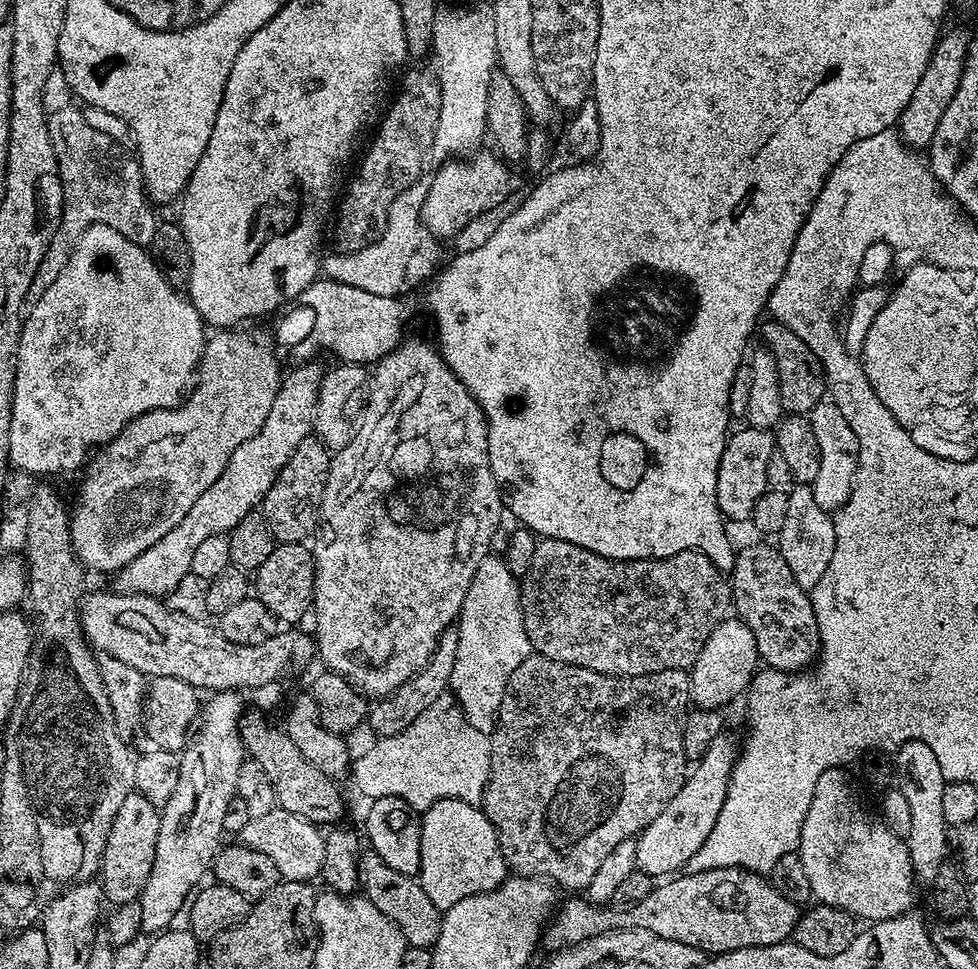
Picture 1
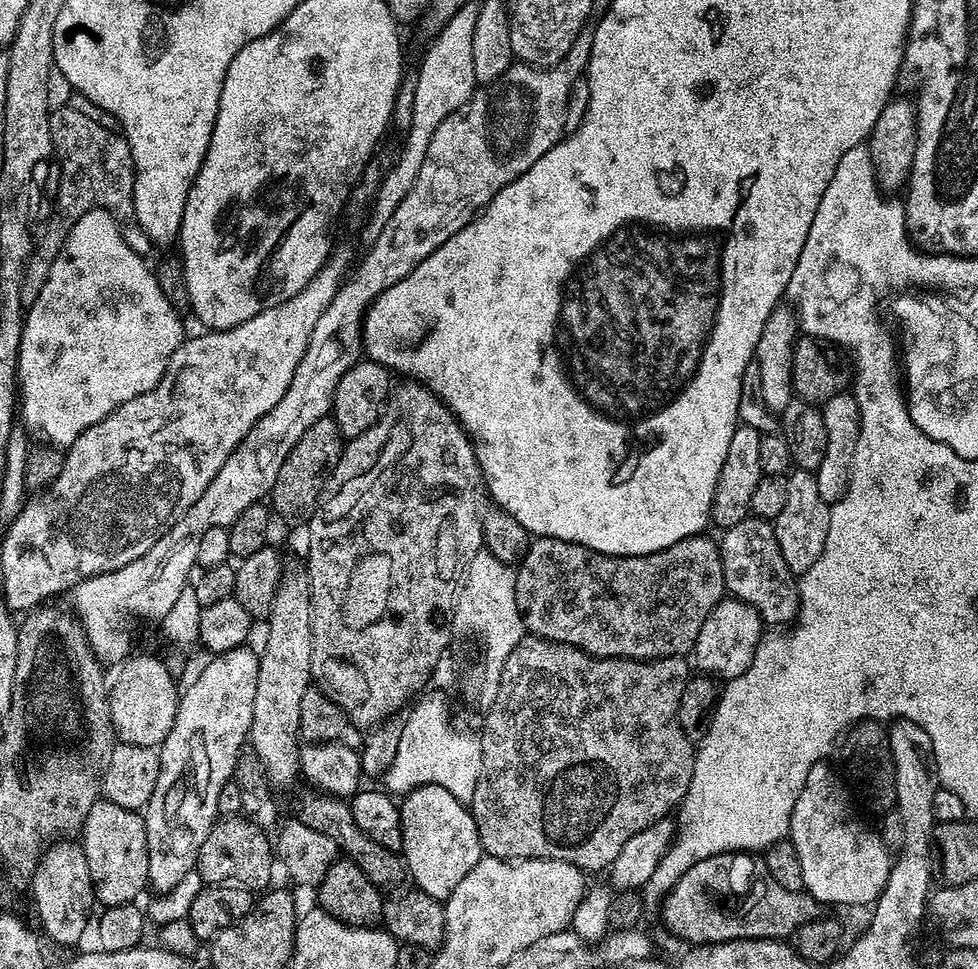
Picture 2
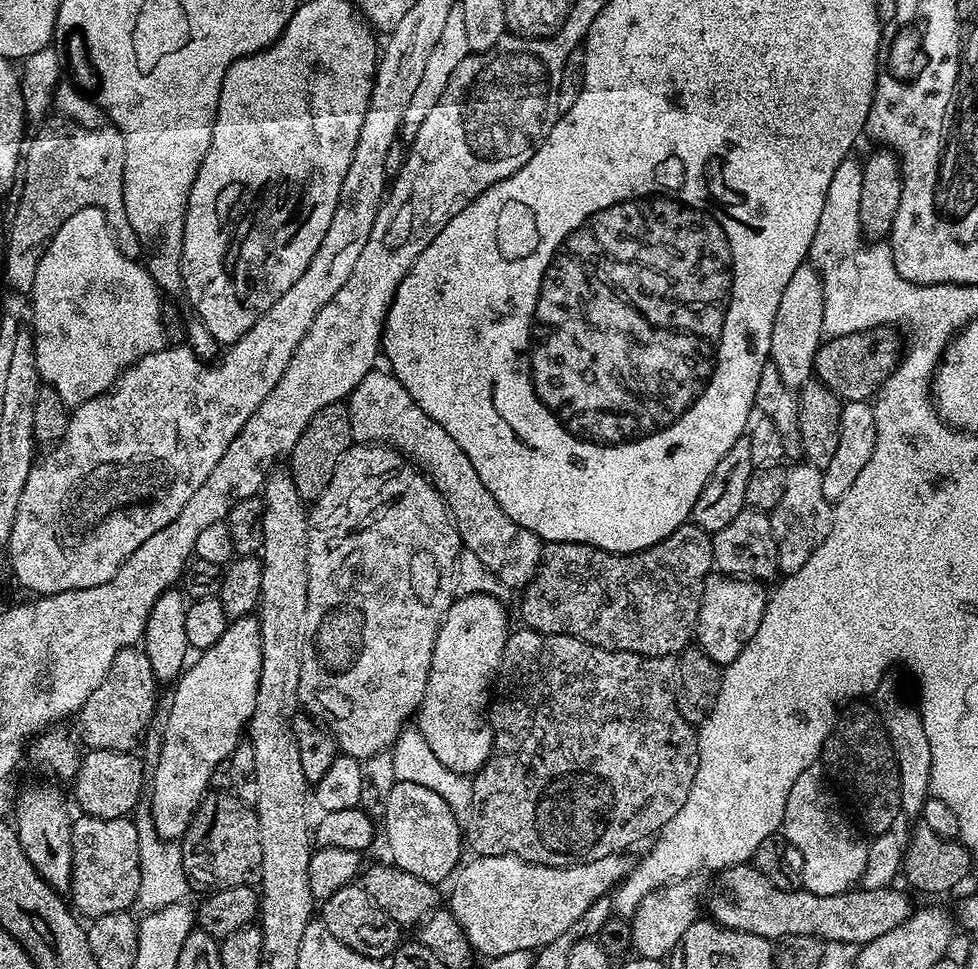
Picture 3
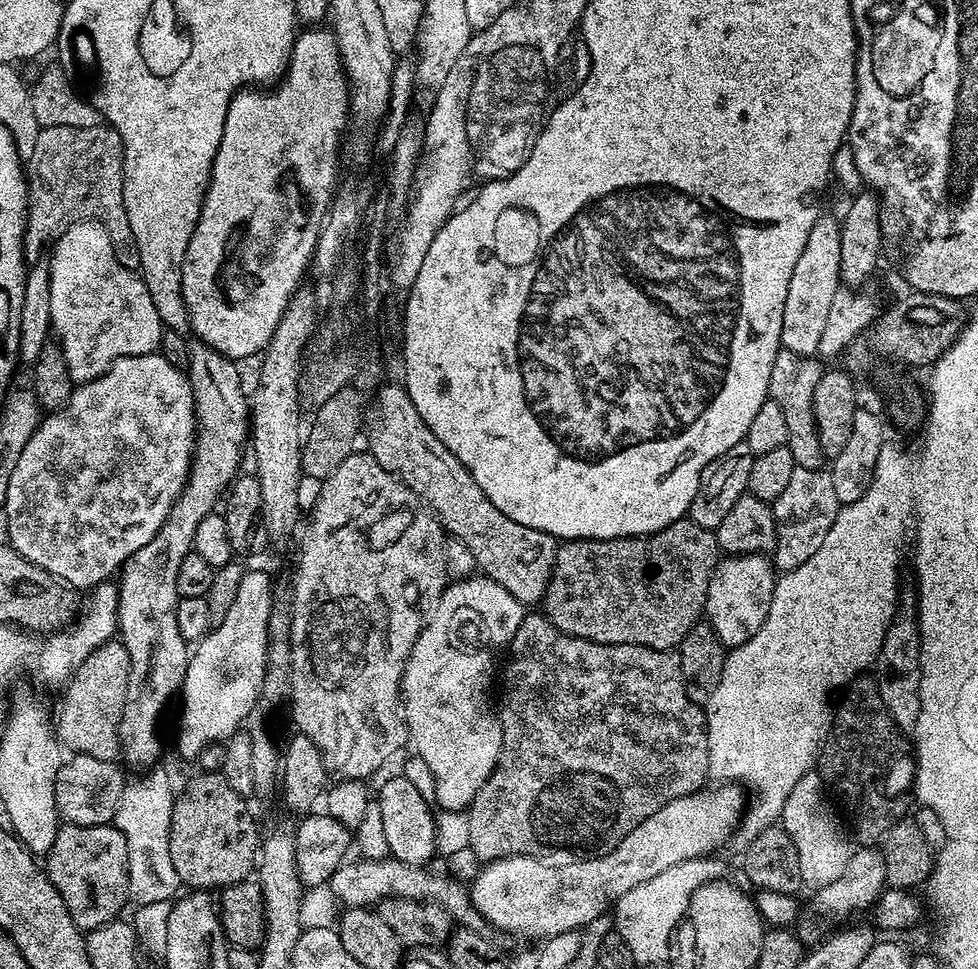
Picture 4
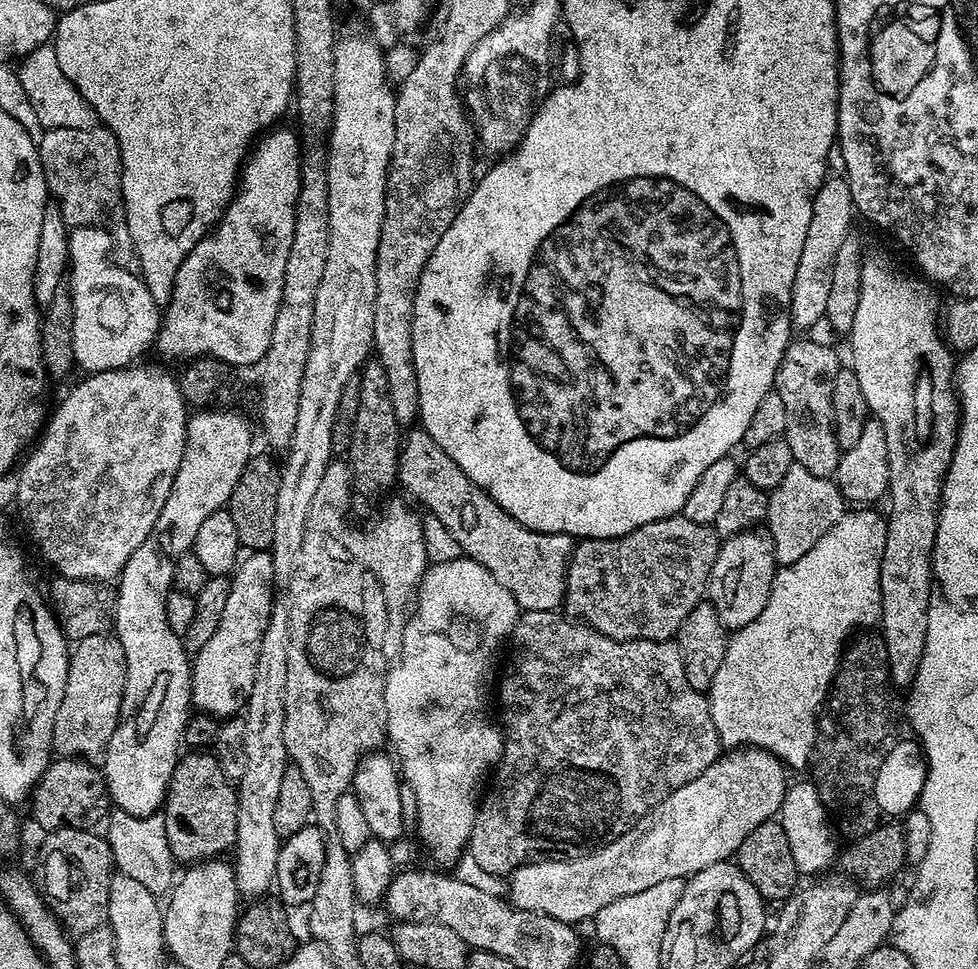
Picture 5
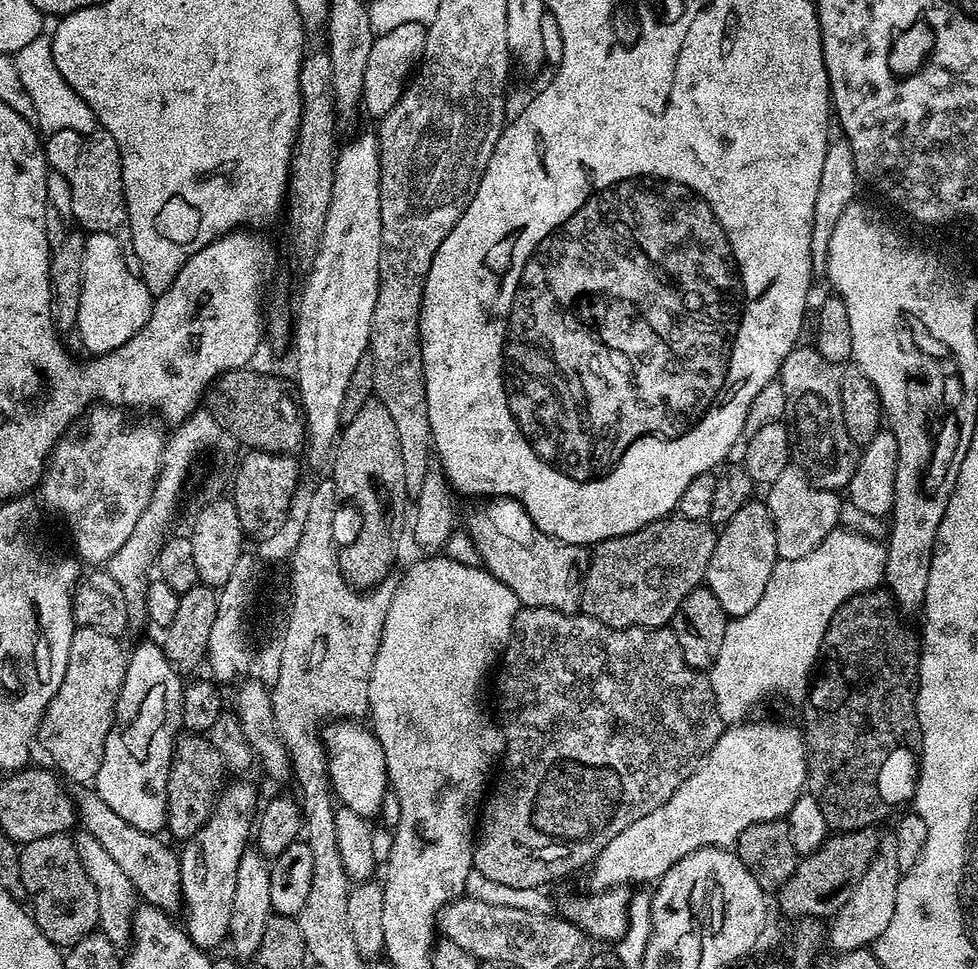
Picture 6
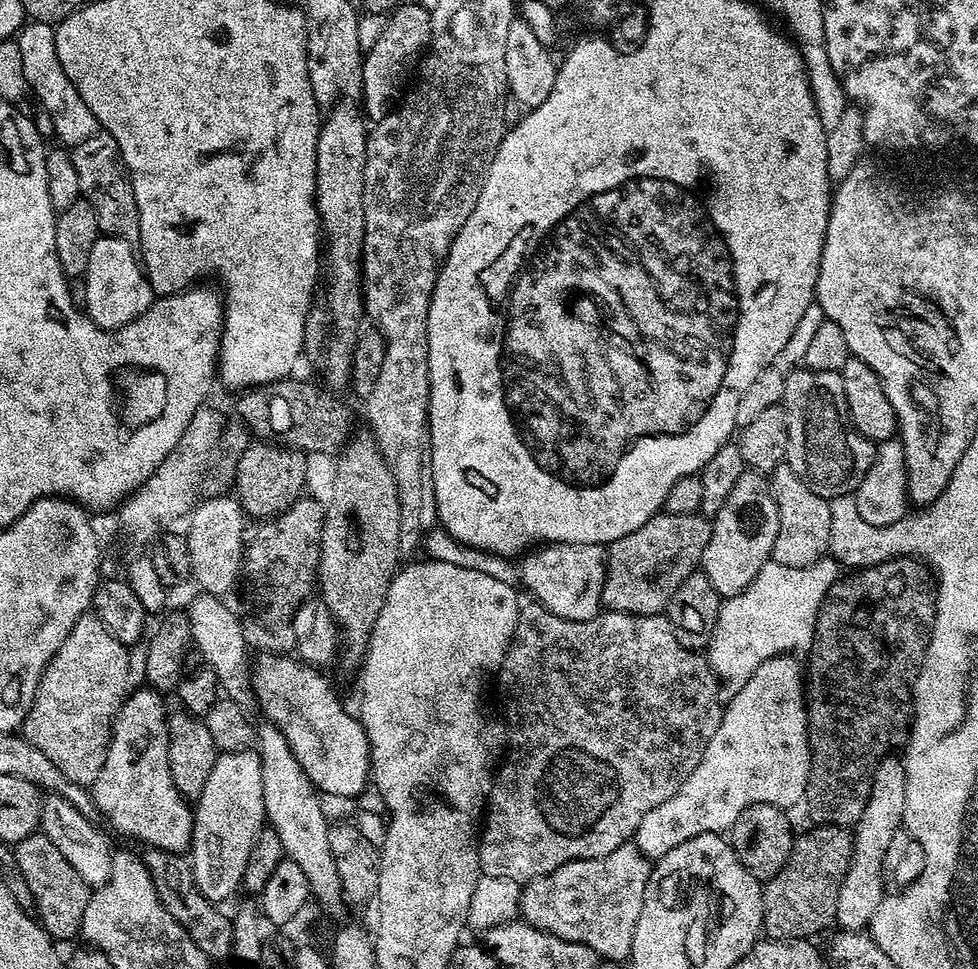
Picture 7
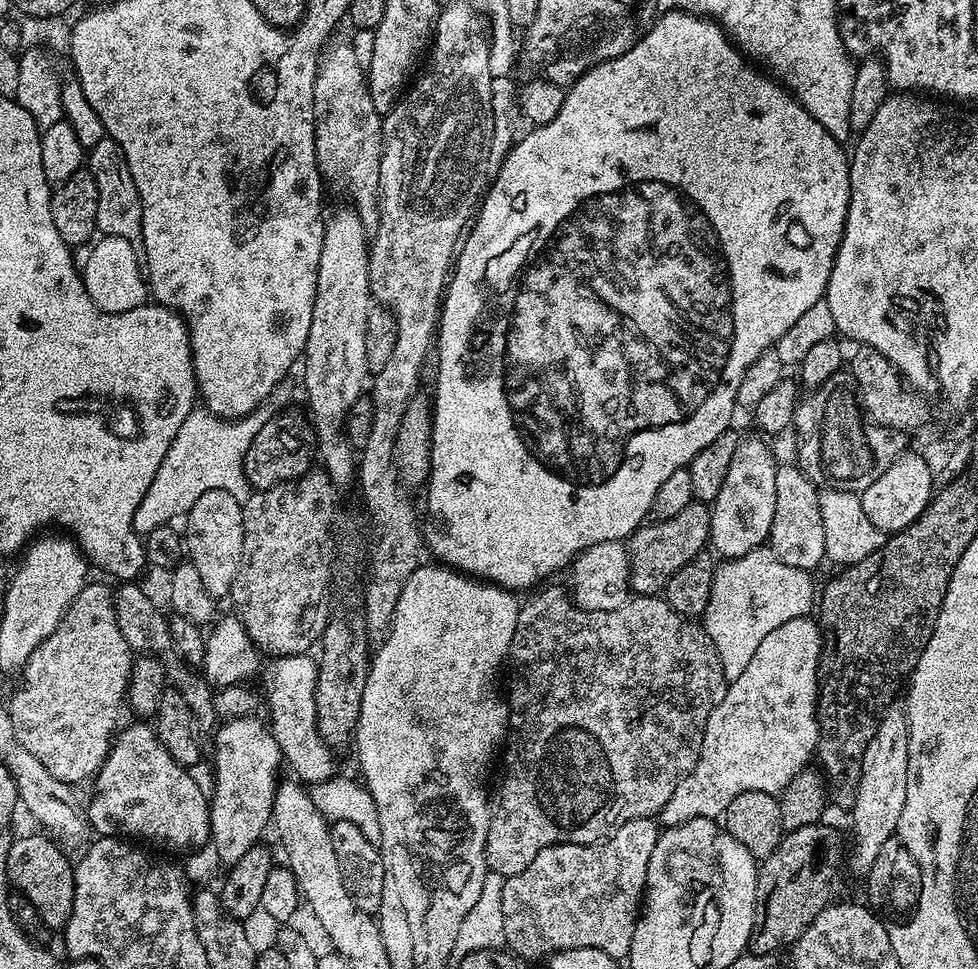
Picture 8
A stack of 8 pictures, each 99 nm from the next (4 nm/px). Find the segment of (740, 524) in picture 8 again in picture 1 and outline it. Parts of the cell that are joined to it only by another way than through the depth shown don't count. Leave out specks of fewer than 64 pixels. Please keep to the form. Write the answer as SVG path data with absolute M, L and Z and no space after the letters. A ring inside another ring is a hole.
M739 618L724 620L712 631L710 638L706 638L702 654L698 654L690 669L691 703L700 710L720 710L723 704L730 703L735 696L743 697L758 671L759 660L758 646L750 626L746 626Z

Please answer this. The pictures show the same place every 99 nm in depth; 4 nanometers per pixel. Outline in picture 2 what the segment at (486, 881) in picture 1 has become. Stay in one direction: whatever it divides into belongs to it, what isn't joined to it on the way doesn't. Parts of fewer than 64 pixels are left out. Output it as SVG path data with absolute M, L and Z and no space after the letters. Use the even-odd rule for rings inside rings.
M437 784L418 786L413 792L407 793L398 805L400 810L402 863L407 875L411 879L412 876L416 879L415 887L419 891L443 902L448 899L449 894L454 890L454 886L458 886L458 882L462 882L462 878L466 878L466 874L470 874L470 870L474 870L474 866L478 866L482 855L480 839L478 838L478 826L474 822L471 811L462 801L454 798L454 794L450 794L450 790L446 790Z

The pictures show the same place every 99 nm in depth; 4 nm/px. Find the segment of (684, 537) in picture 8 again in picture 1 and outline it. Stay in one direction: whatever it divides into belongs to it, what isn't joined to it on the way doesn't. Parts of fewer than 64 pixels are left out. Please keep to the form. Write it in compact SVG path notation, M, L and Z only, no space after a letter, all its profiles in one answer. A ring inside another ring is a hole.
M558 538L537 539L534 558L520 584L520 606L524 609L524 625L532 643L533 653L545 656L547 660L553 660L559 664L594 670L598 674L607 676L649 676L662 670L691 669L698 654L702 654L702 646L706 646L706 638L710 638L712 631L721 622L729 619L734 608L729 577L720 572L718 566L714 566L714 562L710 562L710 558L706 558L706 554L701 552L679 552L657 560L615 560L594 550L586 550L574 542L566 542Z

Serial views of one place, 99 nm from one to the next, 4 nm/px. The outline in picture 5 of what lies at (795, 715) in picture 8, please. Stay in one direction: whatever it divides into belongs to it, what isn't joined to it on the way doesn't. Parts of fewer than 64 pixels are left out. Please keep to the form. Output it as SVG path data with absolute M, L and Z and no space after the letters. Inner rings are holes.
M745 746L725 751L710 766L706 766L694 782L686 782L686 786L674 790L666 802L654 806L654 810L647 812L603 848L575 858L545 858L516 869L510 876L510 903L513 908L544 912L550 918L576 926L579 920L591 921L604 906L623 895L647 890L666 879L684 880L698 870L706 870L706 866L731 861L738 846L746 842L746 834L779 813L790 783L787 774L786 765L764 748Z

